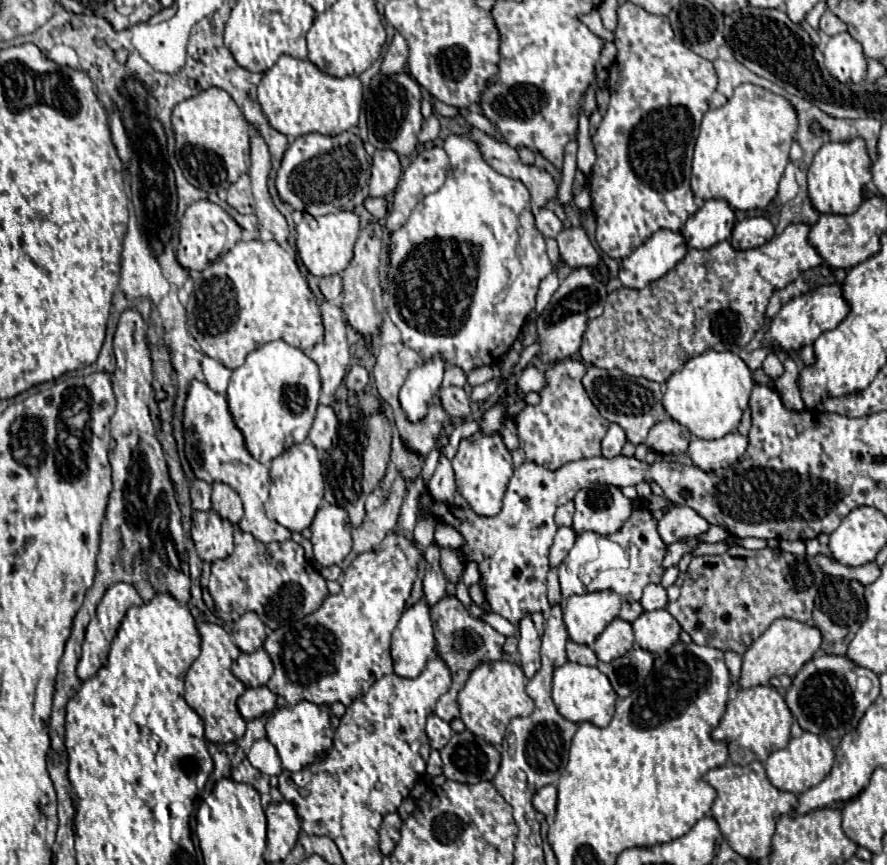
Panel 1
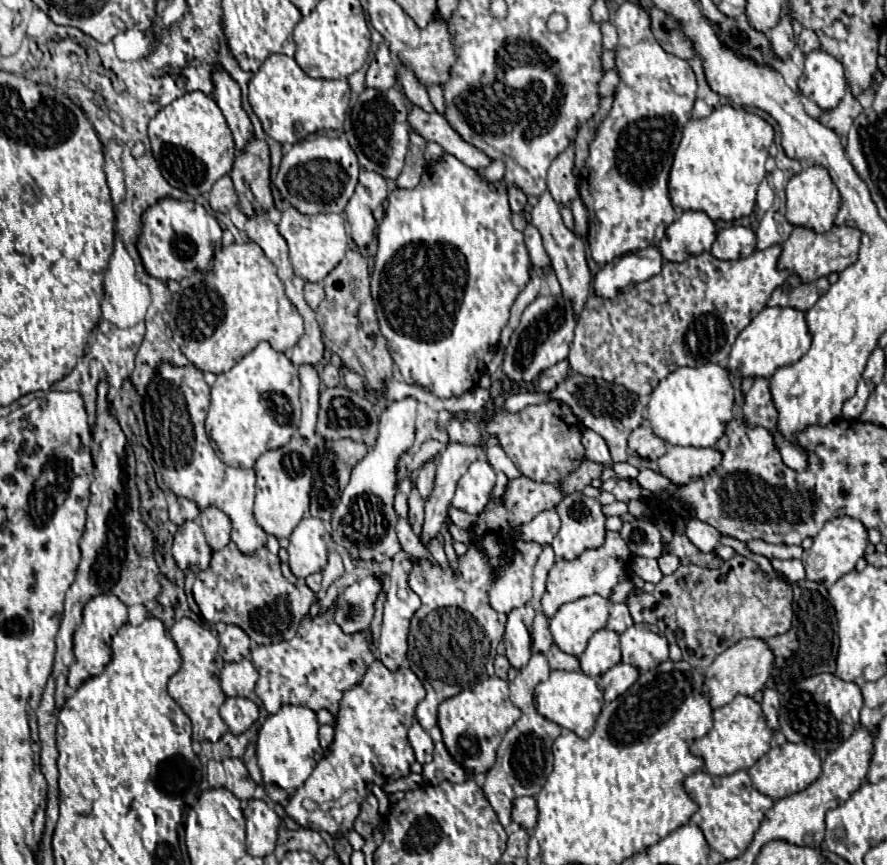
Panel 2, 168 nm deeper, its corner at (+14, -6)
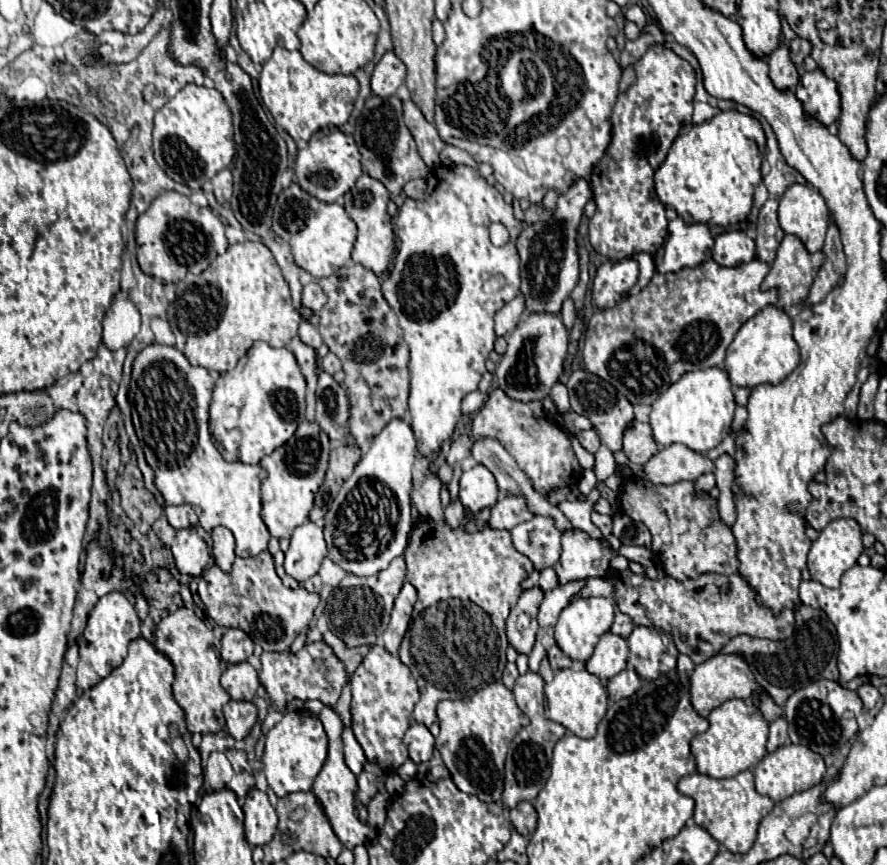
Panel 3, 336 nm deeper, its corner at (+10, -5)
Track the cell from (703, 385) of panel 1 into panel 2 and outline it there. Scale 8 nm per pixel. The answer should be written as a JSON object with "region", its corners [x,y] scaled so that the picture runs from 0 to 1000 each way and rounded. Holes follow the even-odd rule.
{"region":[[[795,421],[790,425],[763,425],[736,451],[729,467],[729,486],[734,488],[736,502],[747,511],[766,516],[806,516],[806,511],[817,502],[817,492],[826,486],[826,446],[822,430],[811,421]]]}

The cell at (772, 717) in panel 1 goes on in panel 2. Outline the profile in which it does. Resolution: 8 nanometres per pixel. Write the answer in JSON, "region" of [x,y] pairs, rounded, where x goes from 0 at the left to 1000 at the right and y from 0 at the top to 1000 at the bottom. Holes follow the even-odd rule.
{"region":[[[831,805],[820,816],[804,821],[804,842],[793,853],[786,853],[777,867],[793,876],[795,890],[802,897],[820,897],[831,890],[844,890],[858,874],[867,869],[869,853],[871,846],[865,842],[858,816],[844,805]]]}

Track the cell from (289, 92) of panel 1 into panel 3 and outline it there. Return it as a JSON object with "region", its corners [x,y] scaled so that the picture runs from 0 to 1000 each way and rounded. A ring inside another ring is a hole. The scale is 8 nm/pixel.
{"region":[[[312,54],[301,73],[297,73],[292,87],[292,108],[308,133],[310,142],[321,149],[333,163],[346,163],[355,151],[366,147],[384,147],[391,142],[405,96],[398,87],[369,87],[348,75],[337,59],[324,59]]]}

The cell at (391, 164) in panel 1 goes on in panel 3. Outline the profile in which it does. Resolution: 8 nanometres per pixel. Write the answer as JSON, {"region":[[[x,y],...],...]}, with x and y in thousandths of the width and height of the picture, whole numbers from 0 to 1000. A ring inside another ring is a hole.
{"region":[[[409,200],[402,214],[389,225],[389,237],[387,237],[393,251],[402,260],[402,276],[396,297],[400,304],[407,304],[409,309],[418,311],[425,318],[436,313],[445,297],[445,272],[441,262],[441,251],[436,249],[436,232],[439,232],[439,221],[434,218],[434,214]]]}

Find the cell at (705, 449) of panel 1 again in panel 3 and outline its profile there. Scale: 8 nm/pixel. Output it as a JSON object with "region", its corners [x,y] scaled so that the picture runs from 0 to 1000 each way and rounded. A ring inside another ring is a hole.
{"region":[[[754,514],[734,528],[725,545],[734,558],[756,561],[766,556],[784,556],[790,549],[806,545],[806,535],[797,526],[772,514]]]}

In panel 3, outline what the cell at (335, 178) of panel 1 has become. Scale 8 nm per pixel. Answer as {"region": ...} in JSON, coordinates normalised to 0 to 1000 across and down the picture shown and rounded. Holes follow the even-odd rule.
{"region":[[[380,147],[355,153],[344,172],[337,172],[333,184],[333,212],[348,225],[366,235],[382,235],[384,228],[398,218],[407,205],[407,177],[398,156],[389,155]]]}

